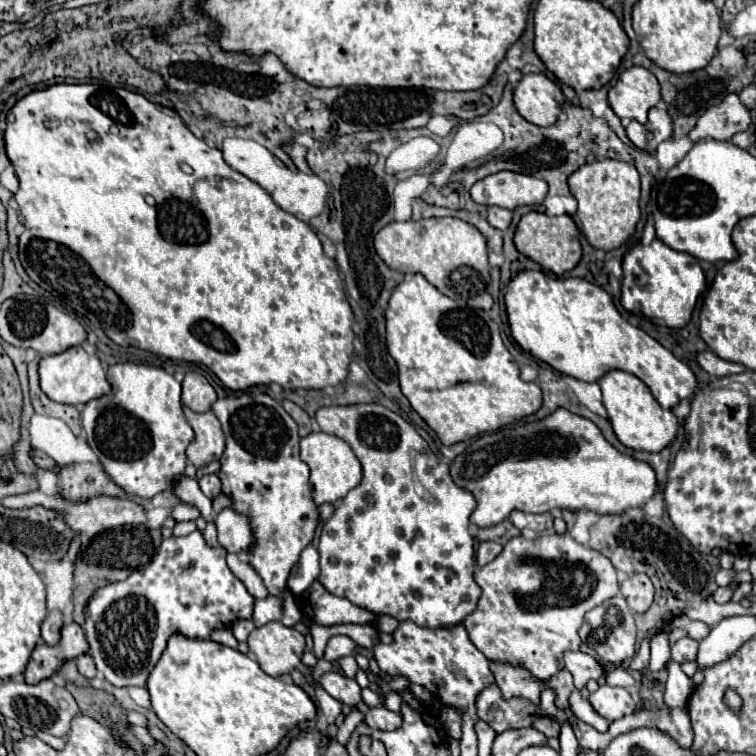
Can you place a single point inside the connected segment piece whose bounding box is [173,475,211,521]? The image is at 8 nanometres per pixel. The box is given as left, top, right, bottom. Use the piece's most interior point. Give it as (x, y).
(187, 490)

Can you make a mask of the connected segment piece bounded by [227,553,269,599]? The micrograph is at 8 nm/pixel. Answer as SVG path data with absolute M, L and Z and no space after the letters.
M227 553L227 565L233 571L233 575L247 587L247 591L255 597L255 599L265 599L269 597L261 577L255 573L255 569L251 569L251 565L247 565L247 561L243 561L241 555L237 553Z

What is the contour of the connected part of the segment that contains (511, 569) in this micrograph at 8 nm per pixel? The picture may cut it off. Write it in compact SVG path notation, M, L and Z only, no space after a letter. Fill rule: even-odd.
M569 533L539 535L537 539L511 539L495 561L475 571L475 581L481 587L481 597L477 609L463 621L469 639L489 661L523 667L537 679L549 679L561 669L565 669L563 653L579 649L581 639L577 635L577 629L587 609L593 609L595 605L601 605L603 601L619 593L617 571L611 565L611 561L603 557L599 551L577 543ZM581 567L595 577L595 585L585 599L581 599Z

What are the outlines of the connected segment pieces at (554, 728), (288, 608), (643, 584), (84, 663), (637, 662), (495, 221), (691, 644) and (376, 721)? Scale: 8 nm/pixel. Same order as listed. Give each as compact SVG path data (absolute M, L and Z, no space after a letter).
M539 717L539 719L534 721L533 727L549 738L558 738L561 730L561 726L548 717Z
M285 589L281 593L281 603L283 603L283 619L281 619L281 623L287 625L287 627L293 627L295 623L299 623L301 621L301 609L297 607L295 597L293 597L293 593L289 589Z
M635 573L621 583L621 593L635 613L645 613L653 603L653 583L645 573Z
M89 653L79 655L75 661L77 661L77 667L79 667L79 673L81 673L81 675L85 675L87 679L91 679L91 677L95 677L95 675L97 675L95 663L93 663L93 659L91 659L91 655L89 655Z
M645 638L640 644L640 649L637 652L637 657L631 663L631 669L643 669L648 666L650 659L650 639Z
M489 207L487 209L489 217L489 225L497 227L497 229L507 229L511 225L511 211L509 209L501 209L501 207Z
M683 637L671 647L671 659L675 659L677 663L695 661L697 651L699 651L699 641L695 641L691 637Z
M373 707L369 709L369 713L365 715L365 723L371 729L381 729L381 731L393 731L401 725L401 715L393 713L385 707Z

